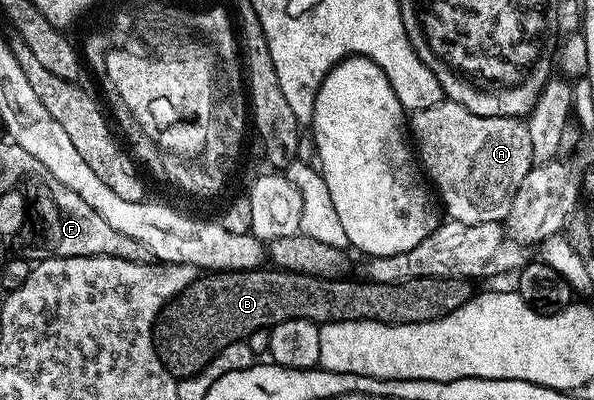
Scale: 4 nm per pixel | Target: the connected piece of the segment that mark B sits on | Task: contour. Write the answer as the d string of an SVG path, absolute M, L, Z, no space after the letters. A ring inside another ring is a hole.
M281 270L266 271L215 272L213 274L203 275L203 280L202 277L195 279L194 283L188 285L179 296L174 297L163 308L162 315L159 316L156 325L154 343L158 349L158 356L161 358L162 364L175 378L195 376L200 369L206 368L212 362L212 358L216 358L216 354L220 354L220 350L224 350L224 346L245 341L252 332L274 330L279 326L289 325L291 322L309 322L319 326L328 326L332 322L352 322L353 320L367 320L368 322L380 322L381 324L419 324L420 322L432 322L433 320L439 320L442 316L451 316L457 308L467 304L471 296L475 295L476 292L475 285L471 281L457 280L456 278L412 278L408 282L372 282L365 278L359 278L359 280L348 280L349 278L322 279L320 277L296 274L295 272L284 272Z

